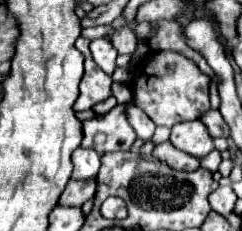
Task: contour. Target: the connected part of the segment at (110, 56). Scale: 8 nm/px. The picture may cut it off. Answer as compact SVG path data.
M100 38L100 40L92 40L90 44L90 50L92 50L92 58L94 62L106 72L106 74L112 74L118 66L116 66L116 48L112 46L110 40L106 38Z

